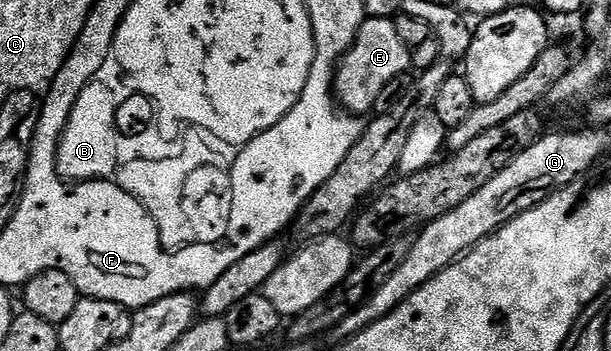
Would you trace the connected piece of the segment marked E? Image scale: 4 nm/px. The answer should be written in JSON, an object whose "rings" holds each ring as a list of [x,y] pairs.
{"rings":[[[371,17],[365,18],[364,23],[358,29],[358,33],[356,34],[356,39],[352,42],[352,48],[346,52],[338,61],[338,66],[334,71],[334,95],[338,100],[339,106],[343,108],[345,112],[351,113],[357,117],[364,117],[364,114],[367,111],[371,112],[373,108],[376,106],[376,102],[378,101],[378,93],[382,93],[382,89],[386,89],[386,85],[390,85],[390,81],[394,81],[395,79],[401,78],[405,73],[404,70],[409,70],[412,67],[412,58],[410,57],[410,53],[406,49],[406,45],[402,45],[402,37],[398,37],[398,29],[396,28],[395,22],[392,19],[373,19]]]}

